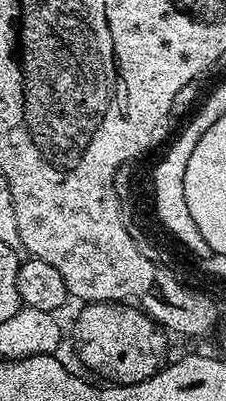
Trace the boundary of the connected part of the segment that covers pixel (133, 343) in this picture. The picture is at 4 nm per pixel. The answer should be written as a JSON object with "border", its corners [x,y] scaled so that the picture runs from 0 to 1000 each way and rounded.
{"border":[[[535,753],[381,756],[358,768],[327,800],[327,860],[345,868],[350,895],[407,928],[438,930],[456,953],[513,960],[619,955],[721,918],[739,898],[739,833],[650,778]]]}

